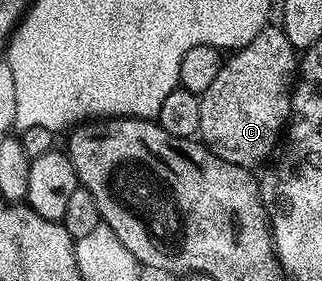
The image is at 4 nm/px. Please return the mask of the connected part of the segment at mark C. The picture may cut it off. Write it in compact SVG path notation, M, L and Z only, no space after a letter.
M273 25L262 27L260 33L258 33L256 37L254 37L252 41L248 43L248 45L239 48L231 55L233 55L231 58L229 56L223 62L223 65L219 73L217 73L215 80L213 80L208 89L205 90L205 93L202 96L199 96L201 103L200 131L198 135L201 142L203 142L212 153L215 153L216 156L220 157L220 159L224 159L224 161L228 161L232 164L238 164L239 166L250 169L253 168L252 165L258 164L271 153L277 141L279 144L283 127L287 124L290 116L290 100L293 96L293 85L296 81L298 55L296 49L291 45L291 42L288 41L287 35L282 31L281 26L278 25L274 25L274 27Z

